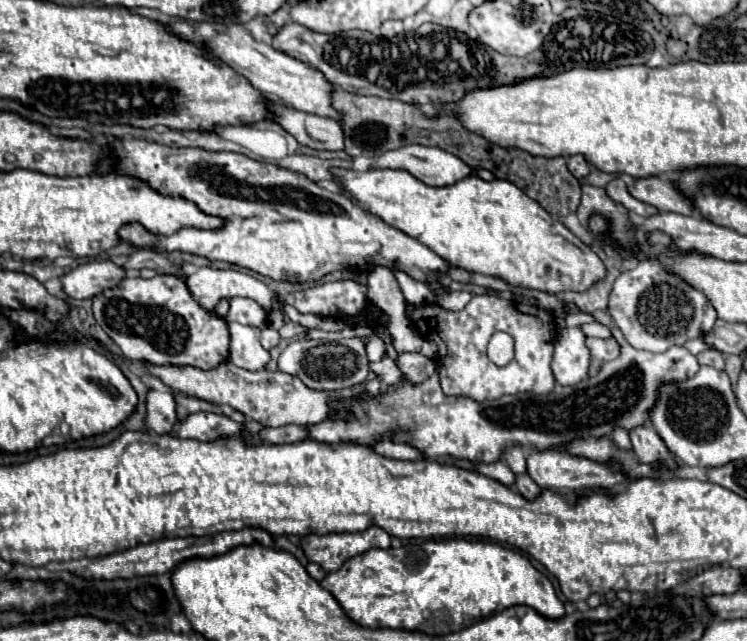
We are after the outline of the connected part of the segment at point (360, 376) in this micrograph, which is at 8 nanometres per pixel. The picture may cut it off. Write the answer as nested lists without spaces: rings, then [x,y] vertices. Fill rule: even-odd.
[[[342,338],[336,342],[330,340],[294,340],[290,342],[278,358],[278,370],[298,376],[312,390],[340,392],[344,388],[356,386],[368,376],[368,356],[364,342],[360,338]]]

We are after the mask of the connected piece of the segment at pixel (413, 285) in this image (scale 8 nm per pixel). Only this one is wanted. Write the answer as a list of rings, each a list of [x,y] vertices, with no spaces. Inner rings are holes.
[[[392,268],[392,272],[394,272],[394,276],[396,276],[396,280],[398,280],[400,288],[402,288],[404,298],[406,298],[410,304],[420,306],[420,304],[428,304],[428,302],[432,302],[432,300],[436,298],[436,294],[434,294],[424,282],[414,280],[412,276],[408,276],[406,272],[402,272],[402,270],[398,270],[398,268]]]

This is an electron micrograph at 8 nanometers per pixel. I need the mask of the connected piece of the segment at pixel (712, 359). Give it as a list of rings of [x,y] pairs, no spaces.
[[[714,348],[702,350],[702,352],[698,354],[698,362],[700,362],[700,364],[706,364],[706,366],[712,366],[712,368],[716,368],[716,370],[724,370],[724,358],[722,358],[722,354],[720,354],[718,350],[714,350]]]

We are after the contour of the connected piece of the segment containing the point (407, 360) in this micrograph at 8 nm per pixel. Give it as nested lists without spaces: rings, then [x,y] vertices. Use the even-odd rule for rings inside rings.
[[[406,352],[406,354],[398,356],[398,368],[404,376],[408,376],[408,380],[424,382],[428,376],[432,376],[436,372],[436,362],[422,354]]]

